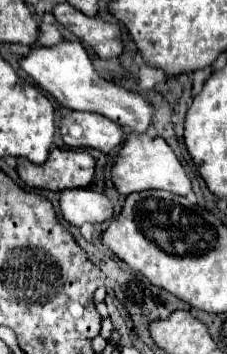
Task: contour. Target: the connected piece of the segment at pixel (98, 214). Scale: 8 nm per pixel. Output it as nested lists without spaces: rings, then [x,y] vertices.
[[[89,187],[61,191],[59,209],[61,217],[75,227],[83,223],[103,223],[113,217],[113,203],[103,193]]]

